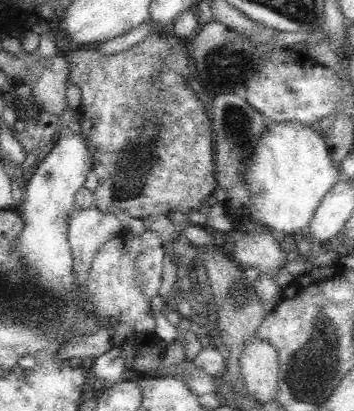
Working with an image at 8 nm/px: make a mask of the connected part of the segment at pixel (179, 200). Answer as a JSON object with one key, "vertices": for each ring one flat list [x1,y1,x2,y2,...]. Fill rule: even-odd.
{"vertices":[[159,33,149,35,138,45,115,53,115,55,104,55,98,47,92,45,66,51,65,55,70,63,69,83,78,85,82,91,82,102,77,112,81,124,81,137,87,144,89,152,91,152,92,170,98,179,98,186,93,193,95,207,107,211,112,211,115,208,115,210,127,212,131,217,137,219,143,219,149,217,149,215,155,215,155,213,157,215,168,215,172,211,189,213,192,210,198,210,199,205,212,195,218,181,214,174,214,132,211,130,211,119,205,115,207,111,205,111,201,99,193,93,193,87,189,87,189,83,187,83,191,73,193,73,187,47,181,46,179,39,167,39,167,37,161,37]]}

